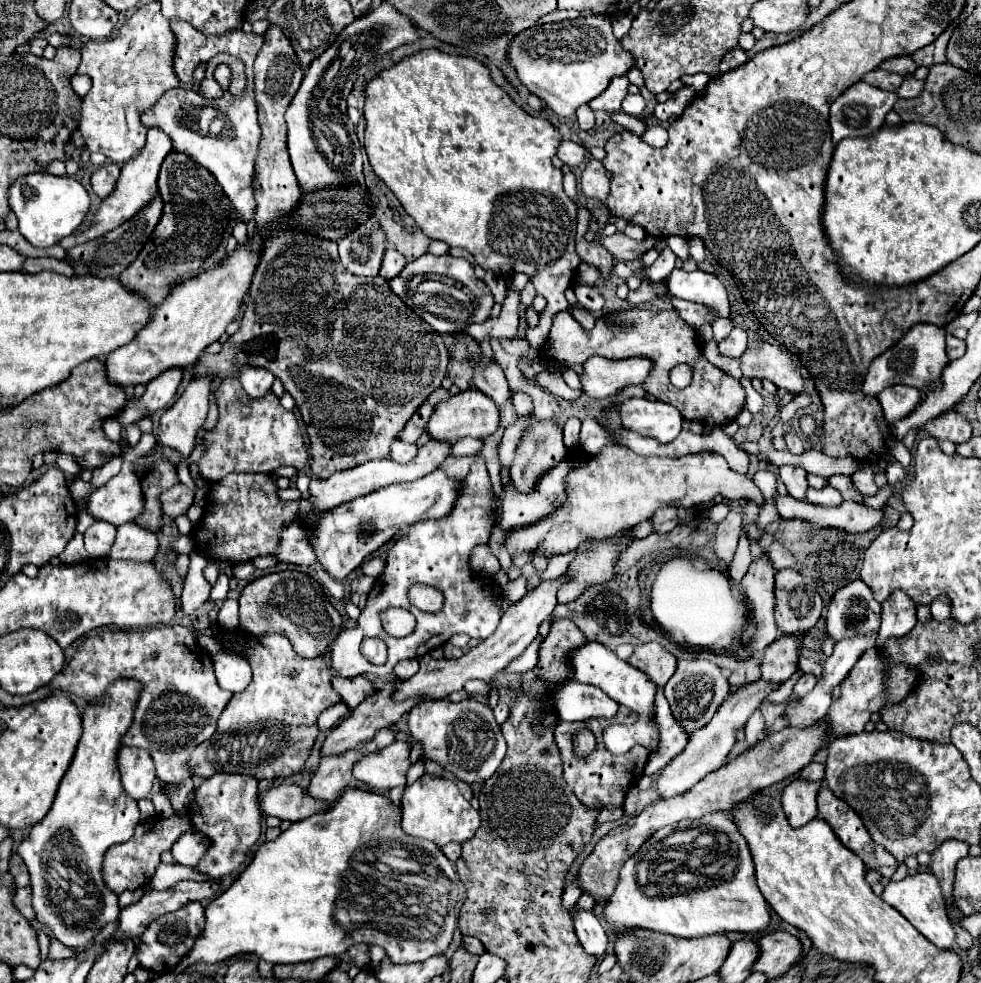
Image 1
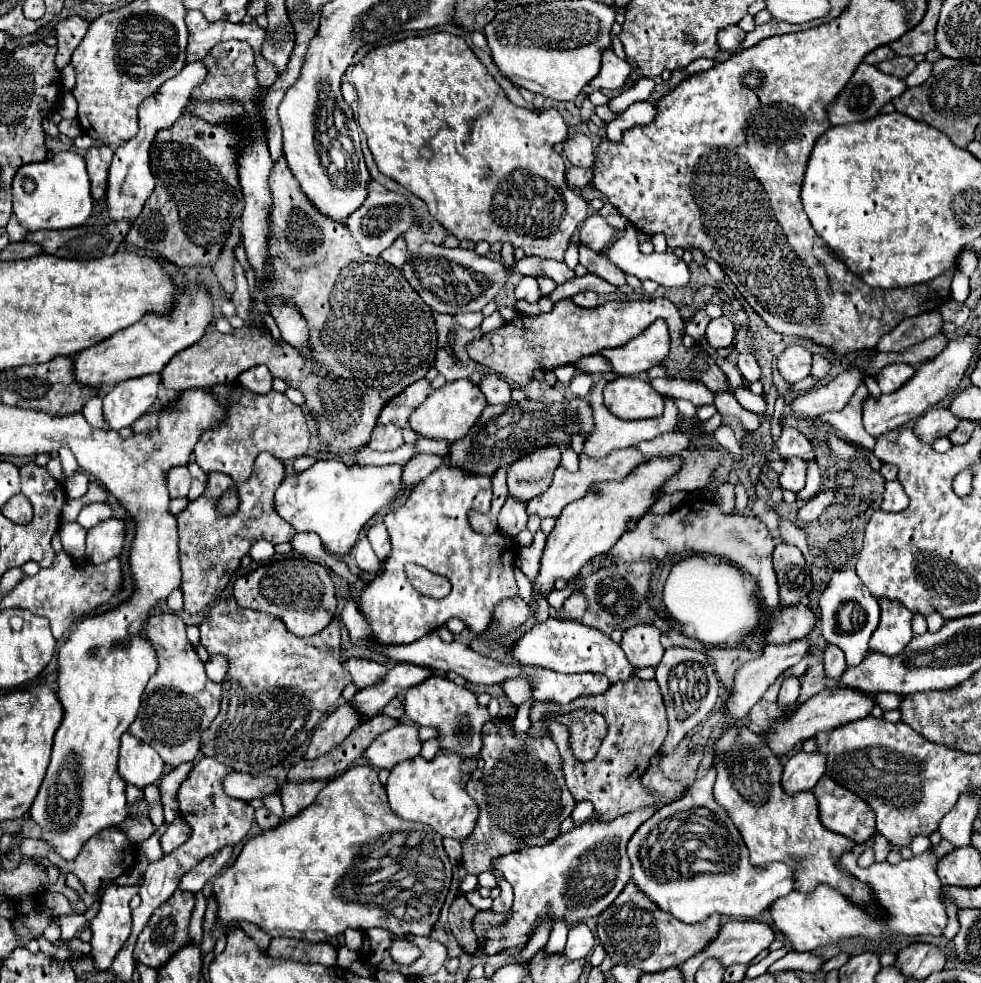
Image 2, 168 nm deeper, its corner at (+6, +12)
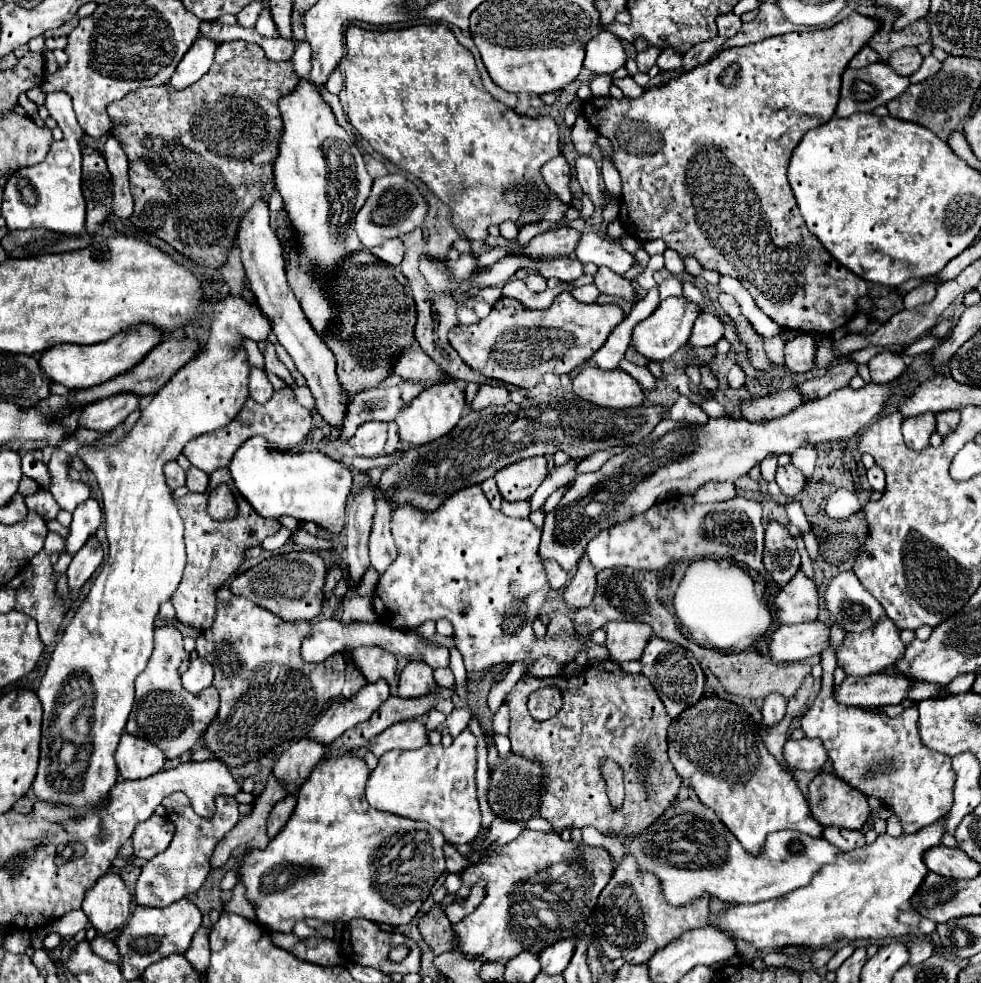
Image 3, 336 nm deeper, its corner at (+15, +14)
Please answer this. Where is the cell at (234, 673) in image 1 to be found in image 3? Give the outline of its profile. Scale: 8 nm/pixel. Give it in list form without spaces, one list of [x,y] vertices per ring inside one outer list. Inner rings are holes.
[[[195,658],[189,666],[189,670],[181,676],[181,682],[183,682],[185,690],[189,690],[189,692],[201,692],[201,690],[209,688],[213,682],[211,664],[201,658]]]

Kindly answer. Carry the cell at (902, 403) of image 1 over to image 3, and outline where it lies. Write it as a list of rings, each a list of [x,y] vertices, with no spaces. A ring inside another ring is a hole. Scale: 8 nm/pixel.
[[[881,352],[869,362],[871,380],[877,384],[887,384],[897,380],[905,372],[905,364],[899,354],[895,352]]]

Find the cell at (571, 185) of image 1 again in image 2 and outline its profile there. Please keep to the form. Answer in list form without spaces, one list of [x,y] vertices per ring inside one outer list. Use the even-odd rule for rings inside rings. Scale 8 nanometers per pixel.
[[[580,246],[580,264],[586,266],[590,274],[600,276],[614,286],[624,286],[626,284],[622,270],[618,270],[618,266],[614,266],[608,258],[604,258],[602,252],[594,252],[588,246]]]

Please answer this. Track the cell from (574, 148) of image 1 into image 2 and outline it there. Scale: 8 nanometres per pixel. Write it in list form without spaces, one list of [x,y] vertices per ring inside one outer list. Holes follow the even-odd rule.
[[[572,134],[564,142],[564,156],[574,166],[592,166],[594,164],[594,148],[586,134]]]

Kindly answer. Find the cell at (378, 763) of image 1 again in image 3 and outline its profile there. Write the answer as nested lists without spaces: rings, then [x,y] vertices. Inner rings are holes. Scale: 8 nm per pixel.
[[[405,720],[405,722],[397,722],[393,724],[389,730],[377,734],[369,748],[371,752],[379,758],[381,754],[385,754],[387,750],[413,750],[413,748],[421,748],[429,742],[427,736],[427,728],[423,722],[419,720]]]

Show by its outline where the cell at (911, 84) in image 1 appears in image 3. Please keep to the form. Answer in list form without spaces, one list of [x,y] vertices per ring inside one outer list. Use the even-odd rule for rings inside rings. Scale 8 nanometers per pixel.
[[[927,56],[925,60],[923,60],[923,64],[921,64],[921,68],[909,78],[911,82],[923,82],[923,80],[927,80],[929,76],[933,76],[935,72],[939,72],[941,70],[941,60],[937,60],[935,56]]]

